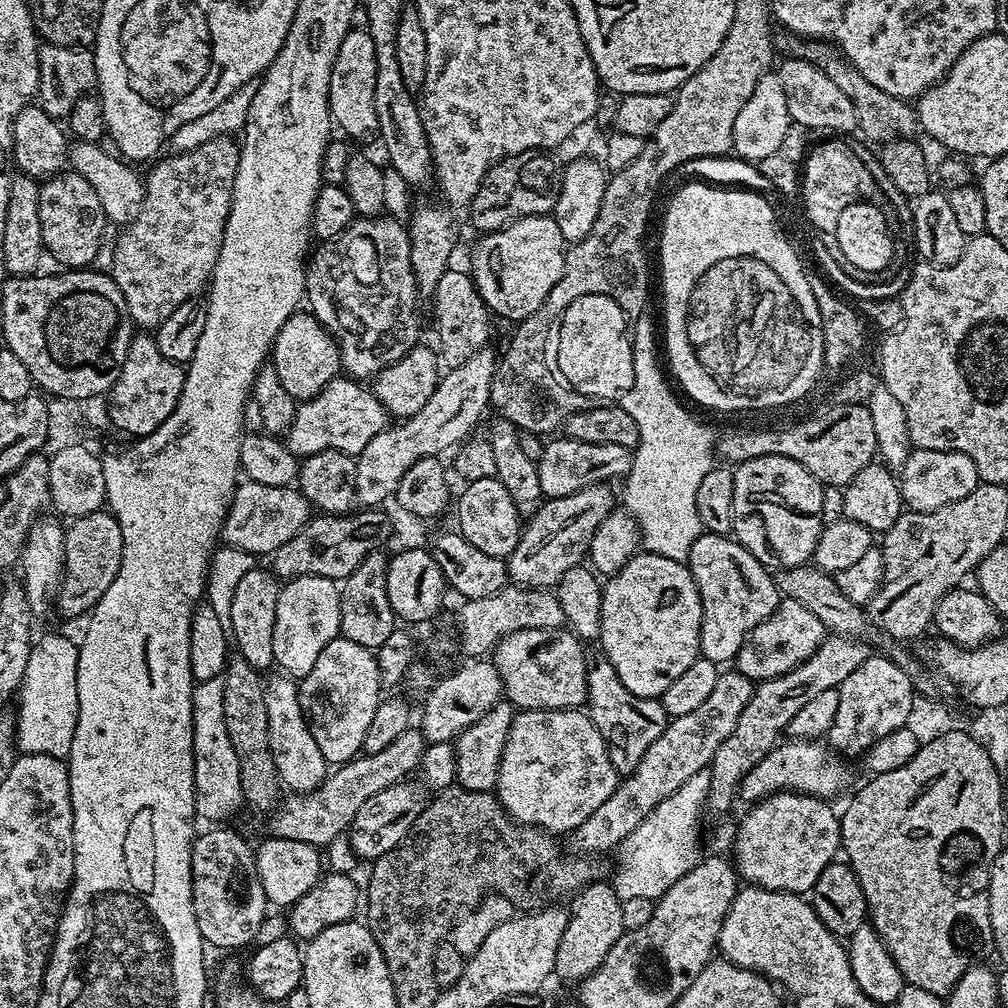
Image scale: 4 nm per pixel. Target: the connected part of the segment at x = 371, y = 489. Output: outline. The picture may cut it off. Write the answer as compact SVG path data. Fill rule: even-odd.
M489 346L478 350L478 354L474 354L474 358L466 358L462 366L448 368L436 383L434 394L430 394L430 402L426 402L426 406L422 406L418 414L386 426L378 434L374 434L374 438L370 438L366 450L355 457L356 499L361 505L380 506L383 500L391 501L398 490L398 482L402 482L402 474L406 474L406 470L410 470L414 462L427 456L440 456L447 448L455 449L475 433L472 431L475 430L476 423L483 418L484 411L488 412L490 408L491 382L498 367L498 352L494 348Z

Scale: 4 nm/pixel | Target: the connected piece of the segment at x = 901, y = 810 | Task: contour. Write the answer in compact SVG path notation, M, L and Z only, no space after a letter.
M955 730L950 733L942 734L940 738L933 740L925 740L919 745L914 754L914 758L910 758L910 762L906 762L906 766L898 766L894 770L886 770L885 772L875 773L856 793L852 796L852 801L845 806L844 812L839 813L840 817L840 846L842 849L843 859L854 870L854 874L858 874L858 882L862 882L862 894L866 894L866 906L868 907L868 920L872 928L878 934L878 938L882 938L882 942L886 946L886 950L890 950L890 954L894 958L894 966L898 966L898 970L902 974L905 985L913 984L918 986L918 990L930 990L930 994L939 996L941 998L947 997L952 988L960 979L962 974L966 974L969 968L973 967L977 962L984 962L989 955L994 952L994 945L992 943L992 927L990 926L990 898L988 897L988 887L990 886L990 870L994 866L994 858L998 858L998 854L1005 851L1006 844L1004 844L1004 784L1000 781L1000 772L996 769L996 764L992 761L992 756L987 752L985 745L967 732L967 730Z

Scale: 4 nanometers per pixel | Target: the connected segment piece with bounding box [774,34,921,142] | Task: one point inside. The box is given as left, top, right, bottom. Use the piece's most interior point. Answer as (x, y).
(882, 117)

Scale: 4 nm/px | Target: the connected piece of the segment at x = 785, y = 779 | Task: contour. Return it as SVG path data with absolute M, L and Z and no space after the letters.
M789 739L785 742L777 743L772 751L766 754L766 758L762 758L762 762L758 762L758 766L754 766L754 770L750 770L750 774L746 774L740 783L738 793L739 799L745 800L745 805L751 806L757 800L763 800L766 796L773 796L775 792L804 792L808 796L818 796L821 798L833 798L848 784L848 768L845 757L835 753L828 747L827 743L817 742L814 740L797 740Z

